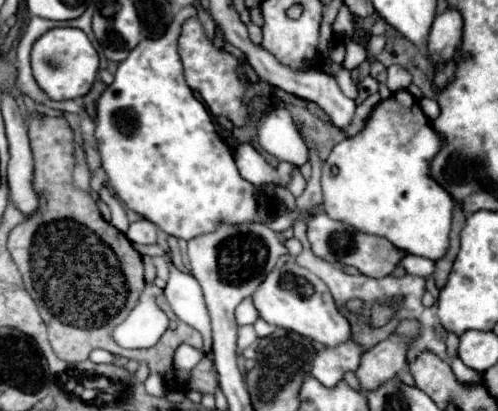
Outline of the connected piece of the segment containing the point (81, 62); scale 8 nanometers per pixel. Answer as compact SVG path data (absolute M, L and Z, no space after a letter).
M53 28L39 36L31 50L33 78L51 100L73 100L85 96L99 72L99 54L87 34L79 28Z

